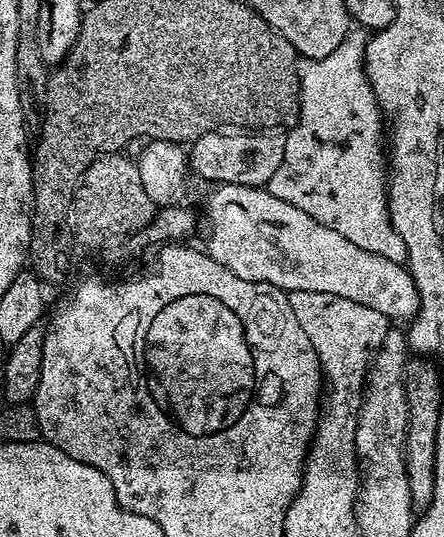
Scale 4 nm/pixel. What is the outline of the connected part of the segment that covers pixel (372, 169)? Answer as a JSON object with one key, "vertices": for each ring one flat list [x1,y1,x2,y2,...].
{"vertices":[[351,32,347,34,346,39,340,44,340,48,336,48,336,52,332,52,329,56,323,58,305,59,298,67,298,116,296,121,289,127,288,133,284,138,284,156,280,160,280,168,276,168,276,172,272,172,272,180,267,183,266,188,276,198,285,200,292,206,304,210,306,214,312,216,314,220,332,228,335,232,339,232,341,236,345,236,348,241,352,242,370,253,381,255,386,259,403,263,406,258,406,249,403,240,400,239,398,233,395,232,394,225,390,220,389,191,388,191,388,150,384,145,384,115,380,107,378,107,378,98,374,95,374,89,370,86,370,81,366,75,366,44,368,41,365,33,357,34]]}

